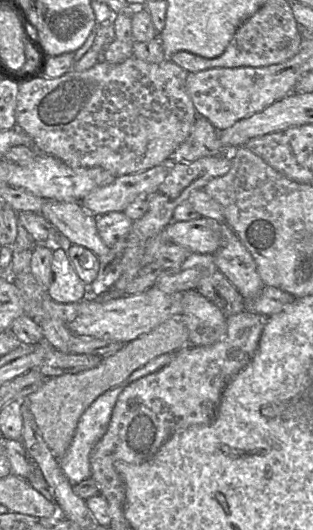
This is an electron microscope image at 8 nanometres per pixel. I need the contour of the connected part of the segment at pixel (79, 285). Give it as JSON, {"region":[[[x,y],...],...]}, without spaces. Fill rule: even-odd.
{"region":[[[66,246],[54,247],[51,269],[52,280],[48,289],[51,299],[62,304],[69,304],[87,298],[88,285],[77,275]]]}

